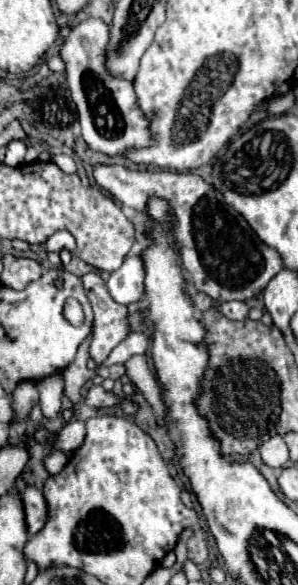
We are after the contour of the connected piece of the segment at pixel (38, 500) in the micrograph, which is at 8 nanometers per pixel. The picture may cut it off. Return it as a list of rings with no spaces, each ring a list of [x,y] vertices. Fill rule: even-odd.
[[[25,486],[19,490],[19,498],[21,498],[23,510],[25,510],[27,534],[33,536],[43,528],[45,518],[47,518],[47,504],[45,504],[43,492],[37,490],[35,486]]]

